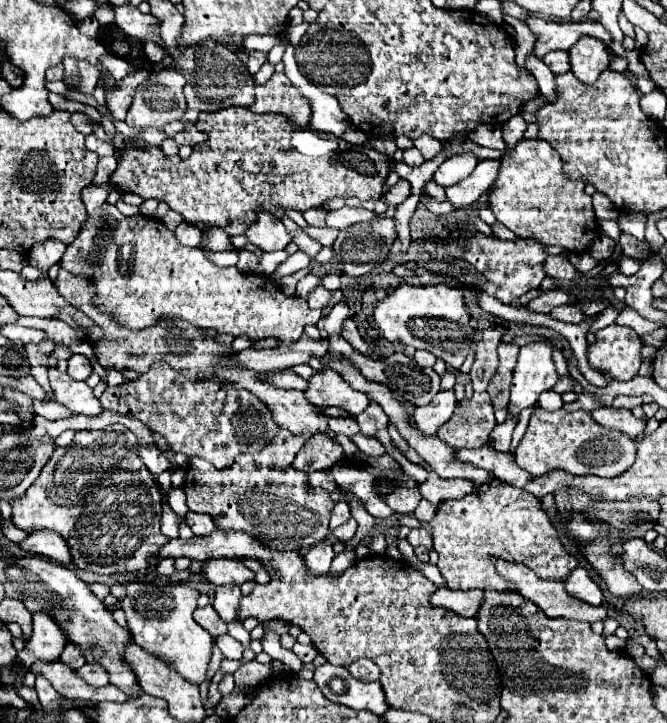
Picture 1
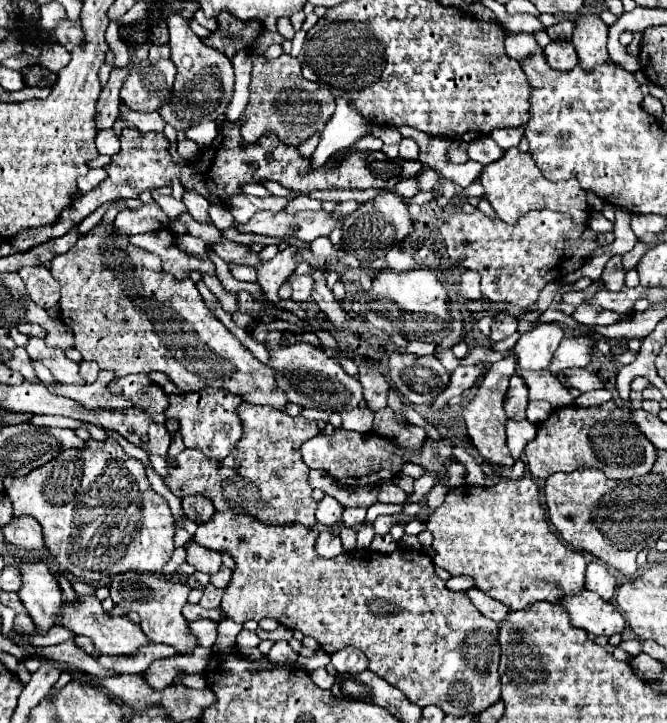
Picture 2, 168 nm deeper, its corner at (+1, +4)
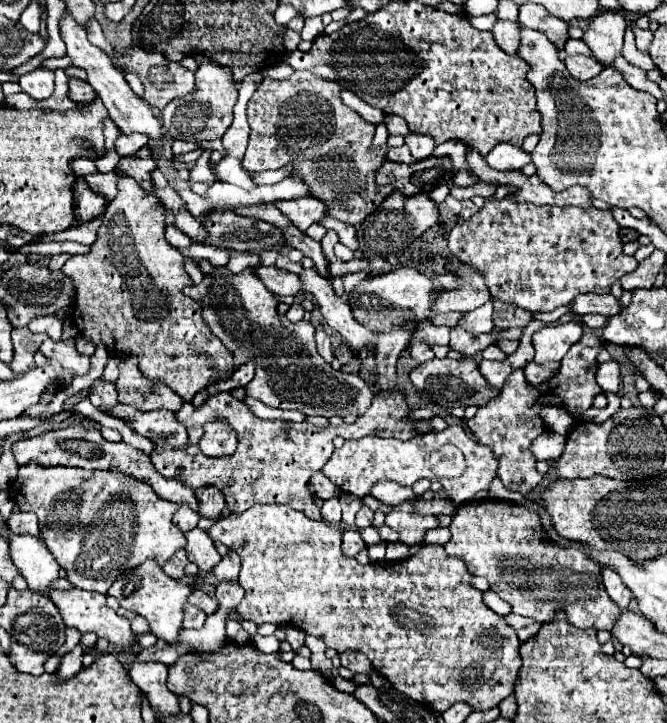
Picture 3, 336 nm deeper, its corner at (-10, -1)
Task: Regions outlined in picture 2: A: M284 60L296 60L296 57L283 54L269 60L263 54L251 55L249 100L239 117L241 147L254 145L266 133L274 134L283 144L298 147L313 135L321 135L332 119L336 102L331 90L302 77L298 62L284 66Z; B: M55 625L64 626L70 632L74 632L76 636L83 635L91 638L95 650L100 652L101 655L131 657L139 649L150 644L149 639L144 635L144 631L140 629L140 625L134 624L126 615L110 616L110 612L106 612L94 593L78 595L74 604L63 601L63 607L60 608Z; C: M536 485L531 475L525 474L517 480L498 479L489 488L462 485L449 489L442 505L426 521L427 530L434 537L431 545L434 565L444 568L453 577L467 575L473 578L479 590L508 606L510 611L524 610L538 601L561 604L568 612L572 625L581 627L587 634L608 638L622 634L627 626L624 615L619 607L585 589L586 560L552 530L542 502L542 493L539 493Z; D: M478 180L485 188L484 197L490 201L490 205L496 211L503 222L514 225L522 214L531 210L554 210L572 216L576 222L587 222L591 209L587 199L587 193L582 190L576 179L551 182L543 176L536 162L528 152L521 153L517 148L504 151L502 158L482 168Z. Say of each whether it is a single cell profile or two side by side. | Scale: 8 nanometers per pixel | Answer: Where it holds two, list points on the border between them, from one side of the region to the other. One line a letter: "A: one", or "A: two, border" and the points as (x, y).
A: one
B: one
C: two, border (584, 589), (570, 596), (565, 596), (560, 601), (561, 603)
D: one

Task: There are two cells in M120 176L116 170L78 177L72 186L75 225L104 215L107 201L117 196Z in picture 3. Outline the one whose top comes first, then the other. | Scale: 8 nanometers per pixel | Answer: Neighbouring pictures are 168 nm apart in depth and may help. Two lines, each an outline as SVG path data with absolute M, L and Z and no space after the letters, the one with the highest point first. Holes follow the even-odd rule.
M116 170L105 173L97 172L94 175L87 175L84 179L86 179L88 187L91 187L95 193L104 195L107 201L117 196L120 176Z
M78 177L72 186L74 200L75 225L87 223L92 219L97 219L104 215L107 208L107 200L104 195L95 193L88 187L88 183L84 177Z

